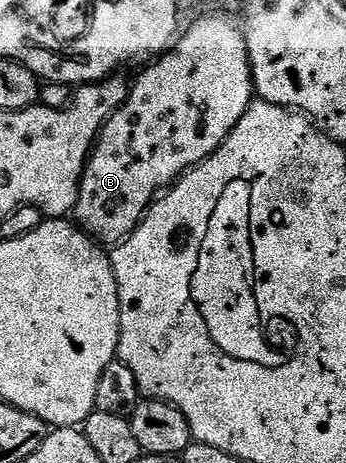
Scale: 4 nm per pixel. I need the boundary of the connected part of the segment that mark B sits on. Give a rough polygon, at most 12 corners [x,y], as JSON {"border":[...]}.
{"border":[[201,18],[132,80],[75,222],[132,236],[254,101],[245,37]]}

